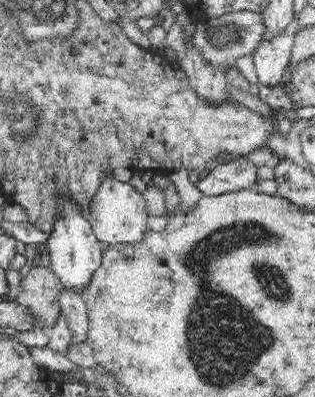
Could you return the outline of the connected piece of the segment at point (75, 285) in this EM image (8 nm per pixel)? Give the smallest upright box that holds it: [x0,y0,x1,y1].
[47,202,104,294]

